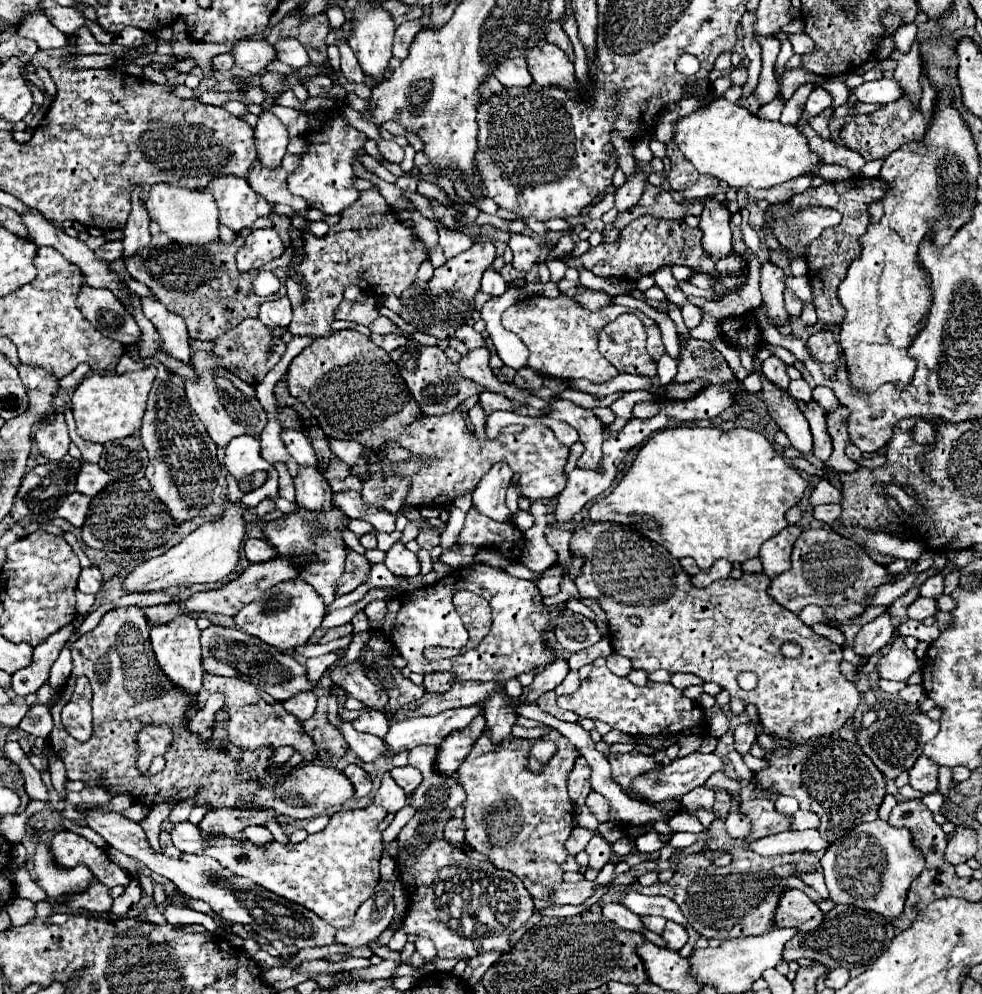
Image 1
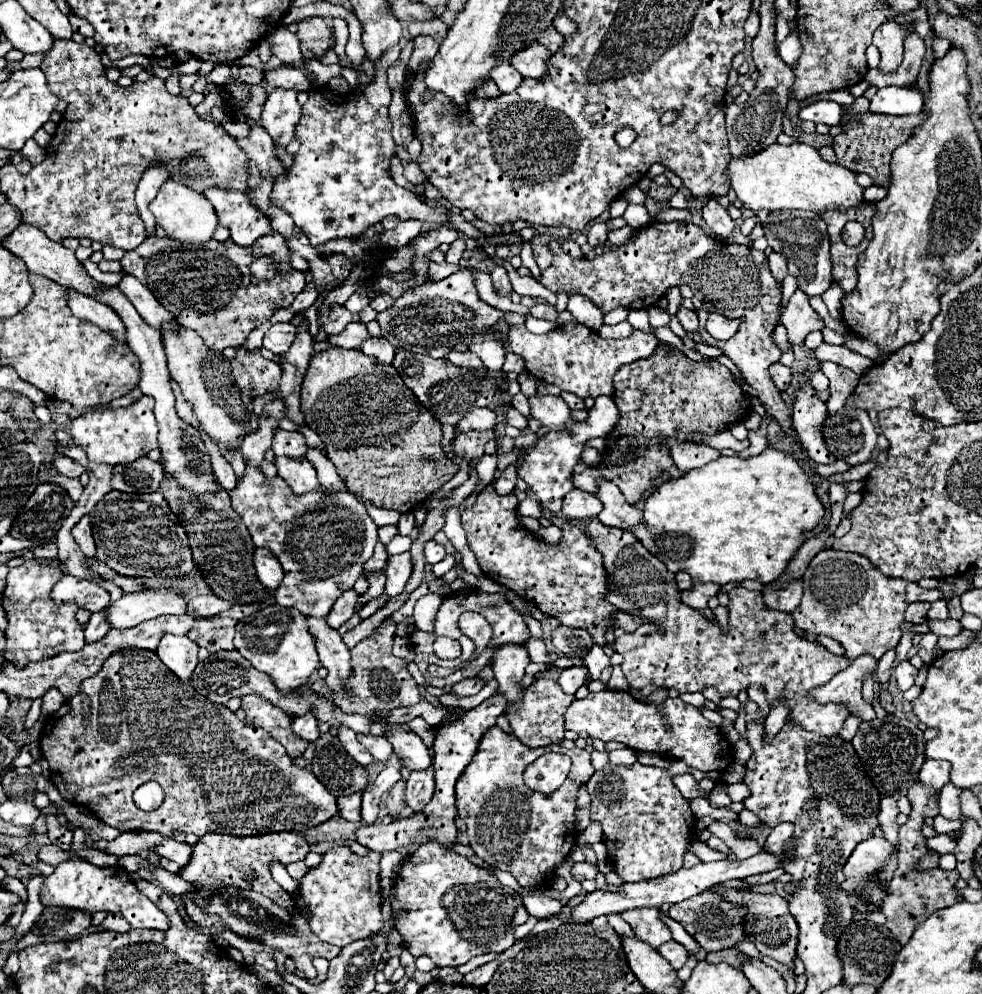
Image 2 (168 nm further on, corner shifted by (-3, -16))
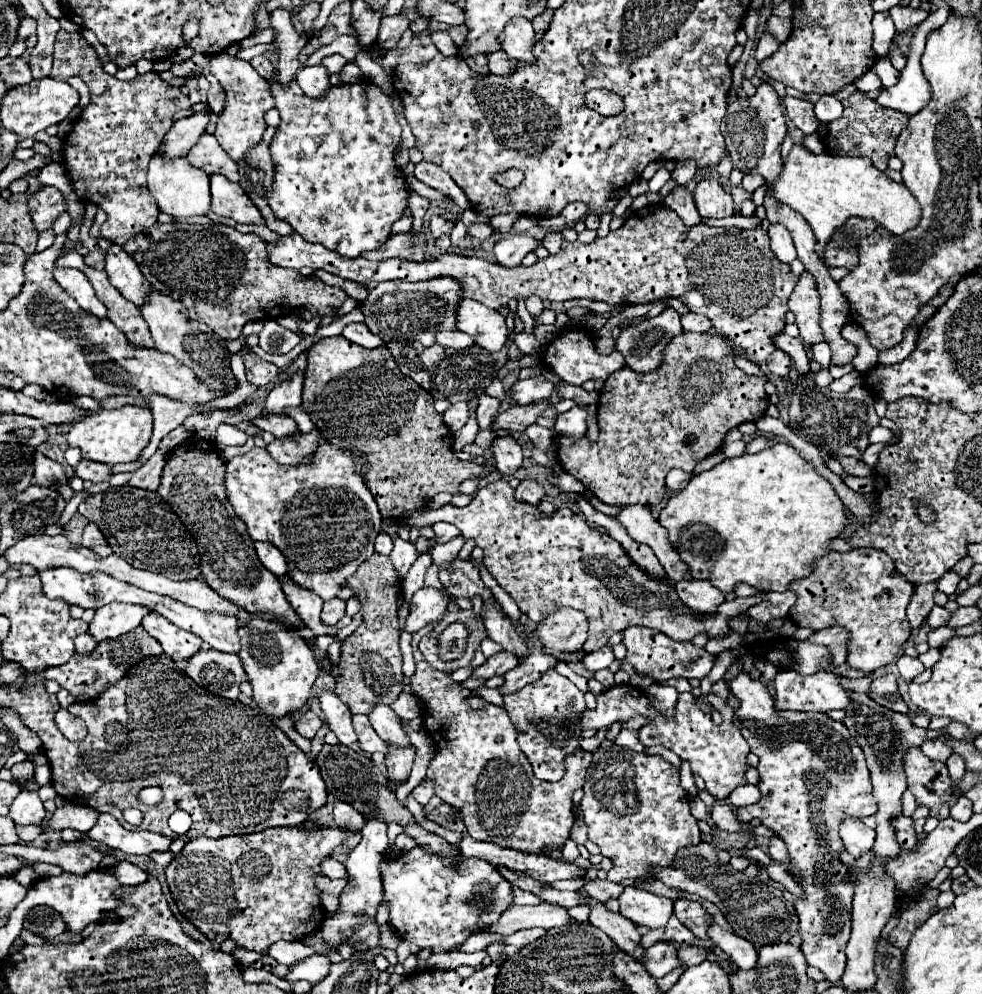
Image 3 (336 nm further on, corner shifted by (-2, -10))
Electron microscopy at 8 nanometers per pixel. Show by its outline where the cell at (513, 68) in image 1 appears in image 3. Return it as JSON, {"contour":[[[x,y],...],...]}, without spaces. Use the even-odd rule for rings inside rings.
{"contour":[[[498,50],[498,52],[492,52],[492,54],[488,56],[488,68],[490,68],[490,72],[492,72],[492,74],[508,76],[508,74],[512,74],[514,60],[512,60],[506,52]]]}

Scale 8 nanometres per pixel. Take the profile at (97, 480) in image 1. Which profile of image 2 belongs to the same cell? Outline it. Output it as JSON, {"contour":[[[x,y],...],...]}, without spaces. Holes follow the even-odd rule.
{"contour":[[[55,476],[55,478],[51,478],[49,482],[55,482],[55,484],[59,484],[61,488],[65,488],[67,492],[69,492],[69,496],[77,502],[79,500],[79,494],[83,492],[83,484],[81,484],[81,480],[79,478],[67,478],[67,476]]]}

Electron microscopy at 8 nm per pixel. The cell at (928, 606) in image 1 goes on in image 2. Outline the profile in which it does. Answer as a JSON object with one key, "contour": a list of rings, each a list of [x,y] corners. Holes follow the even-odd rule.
{"contour":[[[947,618],[947,620],[927,620],[929,628],[933,634],[937,636],[955,636],[959,634],[963,628],[959,624],[959,620],[953,620],[953,618]]]}

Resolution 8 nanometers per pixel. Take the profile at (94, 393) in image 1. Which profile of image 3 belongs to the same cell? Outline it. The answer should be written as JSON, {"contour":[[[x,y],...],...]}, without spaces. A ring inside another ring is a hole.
{"contour":[[[124,406],[120,410],[98,410],[90,418],[82,418],[72,424],[68,432],[68,444],[78,446],[82,450],[84,460],[118,464],[118,462],[134,462],[146,448],[152,436],[152,412],[148,408]]]}

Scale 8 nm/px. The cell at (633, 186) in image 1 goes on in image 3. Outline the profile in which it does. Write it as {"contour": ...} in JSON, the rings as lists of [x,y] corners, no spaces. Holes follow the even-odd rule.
{"contour":[[[684,160],[684,162],[678,162],[678,164],[676,164],[676,170],[672,172],[672,180],[676,180],[678,184],[688,184],[688,182],[694,178],[696,170],[698,170],[696,160]]]}

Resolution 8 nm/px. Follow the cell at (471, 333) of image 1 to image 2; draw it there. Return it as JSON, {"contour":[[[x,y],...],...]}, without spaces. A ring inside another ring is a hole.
{"contour":[[[493,328],[487,330],[487,332],[483,332],[483,334],[479,334],[473,340],[473,344],[469,346],[469,350],[473,354],[477,354],[483,360],[483,364],[489,370],[493,370],[493,372],[501,370],[501,366],[505,362],[505,352],[507,352],[505,346],[503,346],[503,342],[499,342],[499,340],[493,338]]]}

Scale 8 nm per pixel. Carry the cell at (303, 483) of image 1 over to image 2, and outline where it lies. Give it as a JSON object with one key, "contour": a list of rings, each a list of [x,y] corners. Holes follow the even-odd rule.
{"contour":[[[283,456],[283,458],[275,458],[275,466],[279,470],[279,476],[291,486],[295,494],[305,494],[305,492],[313,492],[321,488],[315,466],[307,458],[287,460]]]}

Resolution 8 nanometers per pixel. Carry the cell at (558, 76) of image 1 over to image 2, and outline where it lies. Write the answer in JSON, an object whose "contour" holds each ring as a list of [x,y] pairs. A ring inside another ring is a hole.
{"contour":[[[531,44],[531,48],[525,48],[523,52],[519,52],[519,56],[511,60],[511,64],[523,78],[541,80],[547,74],[549,58],[551,58],[551,52],[543,44]]]}

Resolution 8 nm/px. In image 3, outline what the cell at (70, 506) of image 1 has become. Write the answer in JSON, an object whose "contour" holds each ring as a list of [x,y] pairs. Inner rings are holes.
{"contour":[[[88,522],[86,530],[84,530],[82,546],[84,546],[84,548],[88,548],[88,550],[92,550],[92,552],[96,552],[96,554],[98,554],[98,556],[102,556],[102,558],[106,558],[106,556],[110,556],[110,554],[112,554],[112,548],[108,546],[108,542],[106,542],[104,534],[102,534],[102,532],[98,530],[98,526],[94,526],[92,522]]]}

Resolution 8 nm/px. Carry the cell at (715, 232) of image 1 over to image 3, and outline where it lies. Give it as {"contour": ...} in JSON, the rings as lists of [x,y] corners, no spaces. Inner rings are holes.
{"contour":[[[704,178],[696,184],[694,202],[702,218],[726,218],[734,214],[732,196],[722,190],[716,178]]]}

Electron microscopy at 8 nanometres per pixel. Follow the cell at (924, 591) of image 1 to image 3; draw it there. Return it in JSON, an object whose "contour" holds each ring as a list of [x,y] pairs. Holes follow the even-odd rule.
{"contour":[[[934,606],[930,616],[928,616],[928,626],[930,628],[940,628],[940,626],[946,626],[950,620],[950,612],[942,606]]]}

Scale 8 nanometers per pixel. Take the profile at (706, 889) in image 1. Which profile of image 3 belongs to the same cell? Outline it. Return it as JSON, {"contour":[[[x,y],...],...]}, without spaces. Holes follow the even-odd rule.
{"contour":[[[680,898],[674,902],[674,916],[696,936],[702,940],[708,940],[708,926],[712,924],[712,916],[698,904],[686,898]]]}

